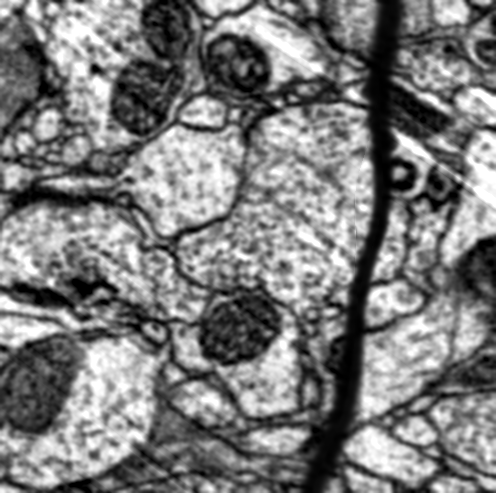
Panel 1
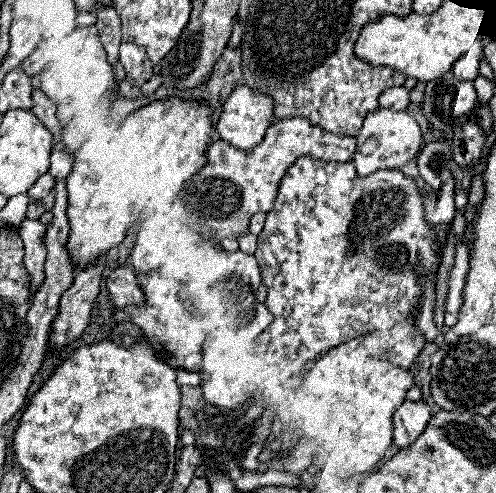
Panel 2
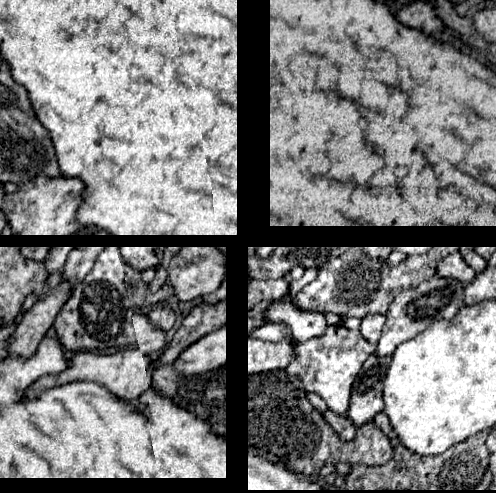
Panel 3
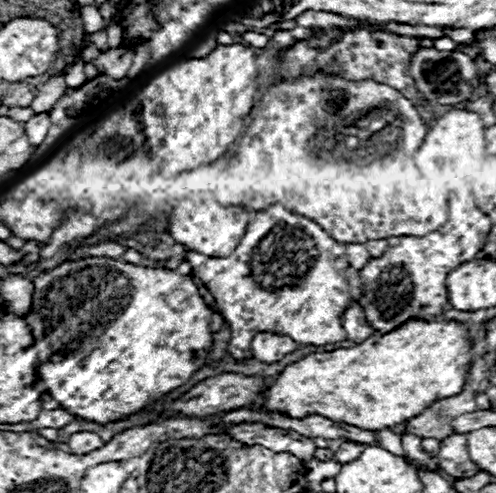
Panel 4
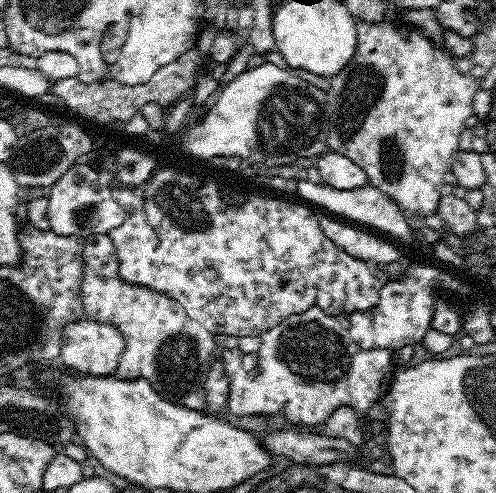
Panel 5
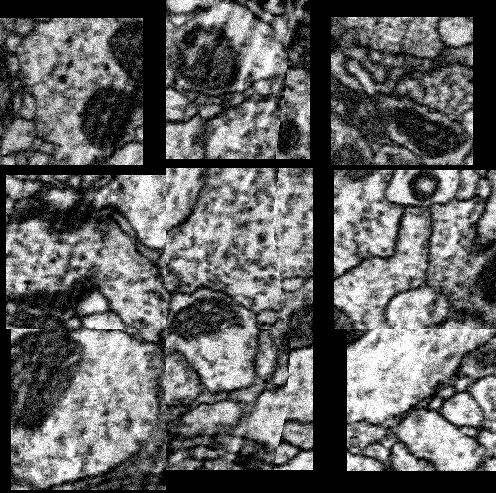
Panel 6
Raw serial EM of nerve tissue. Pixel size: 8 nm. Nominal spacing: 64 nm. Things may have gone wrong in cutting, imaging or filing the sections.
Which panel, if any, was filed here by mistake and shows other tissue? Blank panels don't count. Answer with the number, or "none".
3

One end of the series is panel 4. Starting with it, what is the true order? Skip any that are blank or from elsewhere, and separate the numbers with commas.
4, 2, 5, 6, 1

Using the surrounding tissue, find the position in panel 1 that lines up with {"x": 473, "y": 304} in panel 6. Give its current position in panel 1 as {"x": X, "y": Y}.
{"x": 452, "y": 298}

